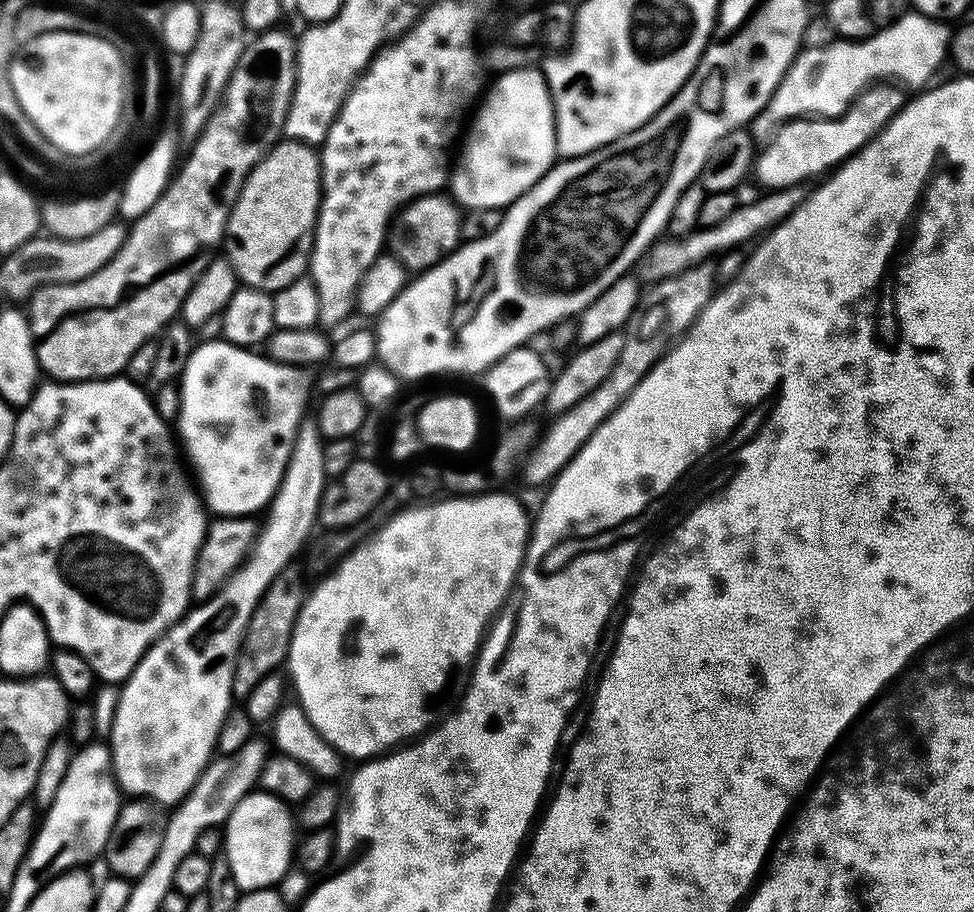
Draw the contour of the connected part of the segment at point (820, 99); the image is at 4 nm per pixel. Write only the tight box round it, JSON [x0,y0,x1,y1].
[755,10,950,138]

